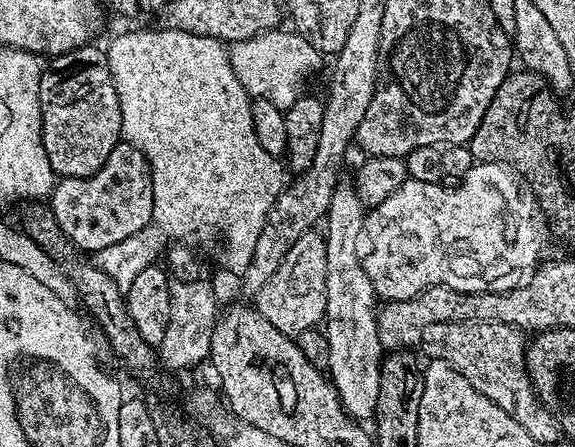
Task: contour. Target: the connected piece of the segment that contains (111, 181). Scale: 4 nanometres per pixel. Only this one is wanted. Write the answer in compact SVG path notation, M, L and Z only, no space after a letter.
M124 140L107 156L103 168L89 178L62 178L53 187L51 205L59 228L78 251L96 252L135 236L151 220L153 185L149 162L130 142Z

